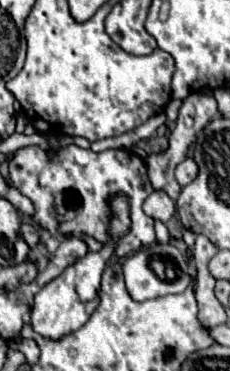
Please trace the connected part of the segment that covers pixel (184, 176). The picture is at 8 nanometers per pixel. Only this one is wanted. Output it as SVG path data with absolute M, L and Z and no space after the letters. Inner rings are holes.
M186 158L184 162L180 162L176 166L176 180L178 180L180 186L190 184L196 178L196 174L198 174L198 166L196 166L194 158Z

